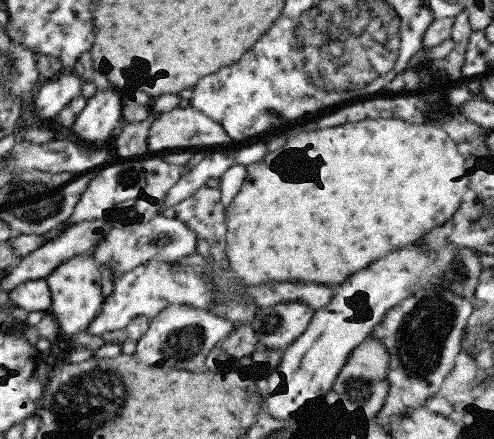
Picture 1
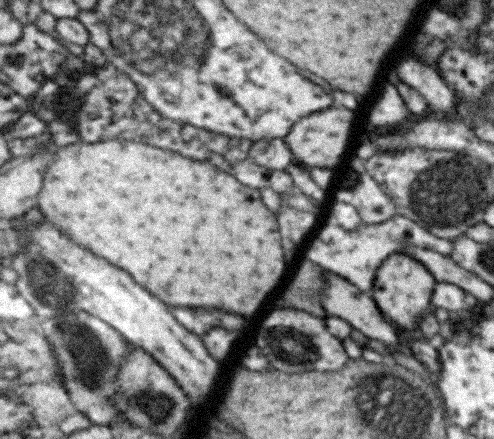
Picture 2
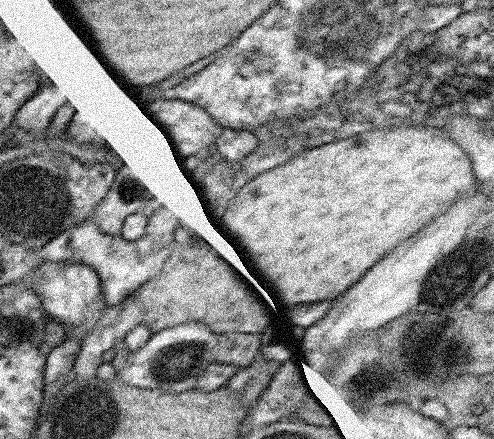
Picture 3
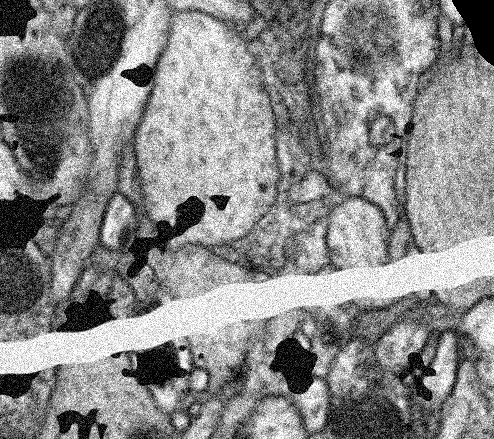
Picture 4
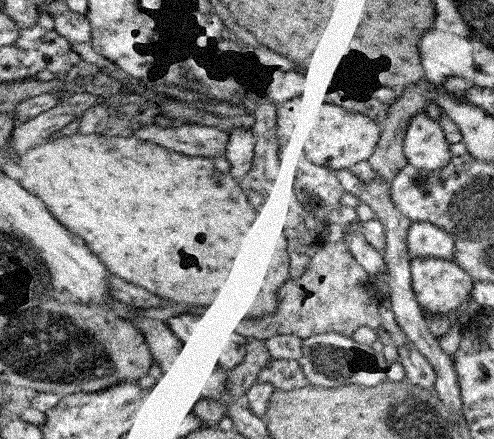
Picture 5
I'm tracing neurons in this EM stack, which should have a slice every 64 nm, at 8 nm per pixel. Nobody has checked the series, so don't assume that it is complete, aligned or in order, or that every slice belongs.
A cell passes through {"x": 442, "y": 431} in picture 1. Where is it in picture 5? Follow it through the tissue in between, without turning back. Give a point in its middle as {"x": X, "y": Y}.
{"x": 86, "y": 426}

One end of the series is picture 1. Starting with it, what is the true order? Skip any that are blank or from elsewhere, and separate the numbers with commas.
1, 2, 3, 4, 5

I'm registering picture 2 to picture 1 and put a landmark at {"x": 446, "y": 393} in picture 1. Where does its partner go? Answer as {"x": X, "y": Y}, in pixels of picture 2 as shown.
{"x": 64, "y": 412}

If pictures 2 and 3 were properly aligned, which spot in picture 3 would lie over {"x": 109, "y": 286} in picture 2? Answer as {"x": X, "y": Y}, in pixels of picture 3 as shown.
{"x": 392, "y": 280}

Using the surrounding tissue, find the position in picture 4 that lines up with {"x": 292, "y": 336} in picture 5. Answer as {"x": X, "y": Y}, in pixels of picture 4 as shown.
{"x": 158, "y": 284}

